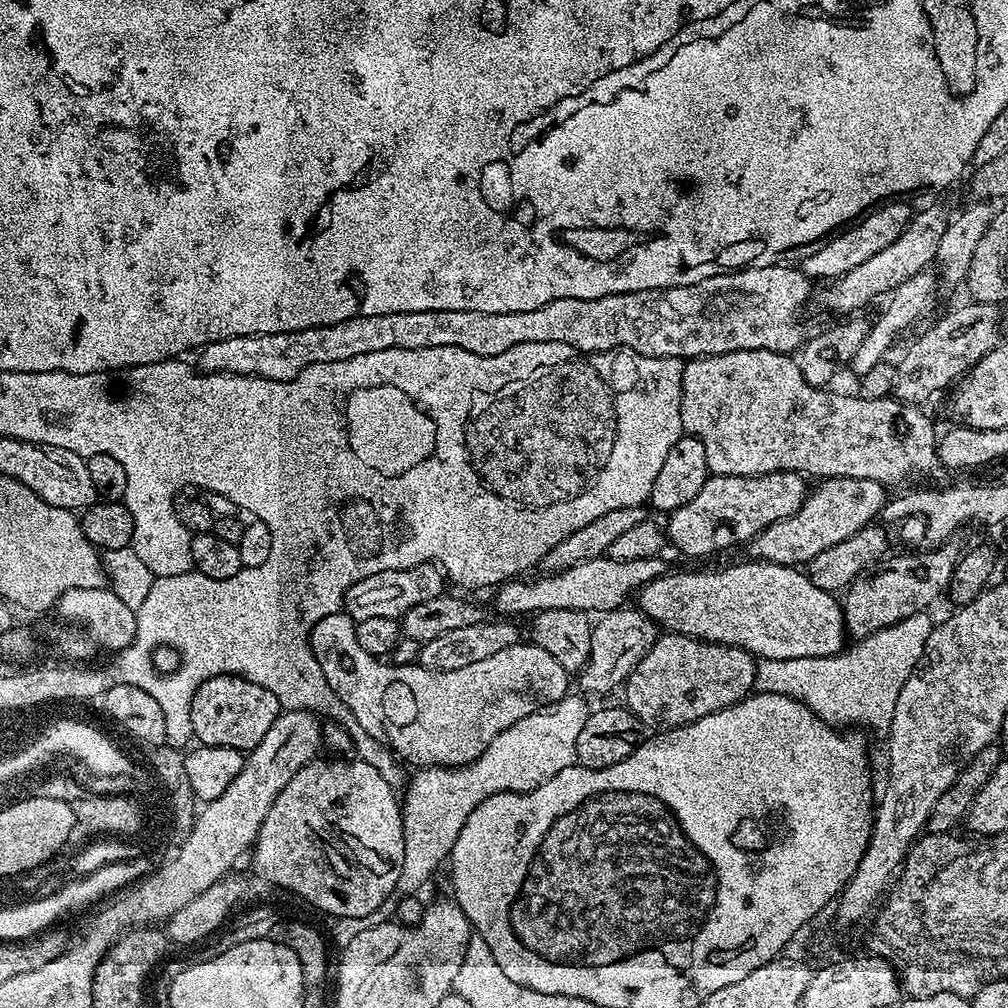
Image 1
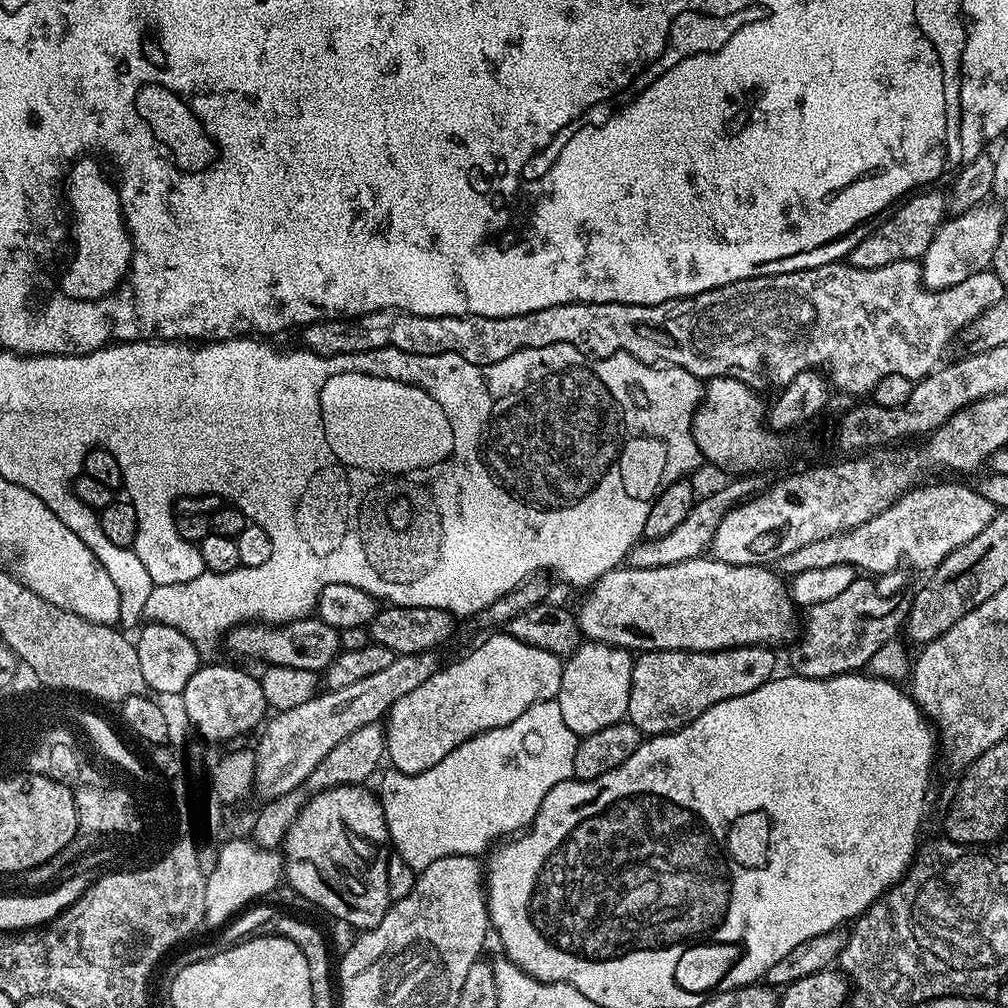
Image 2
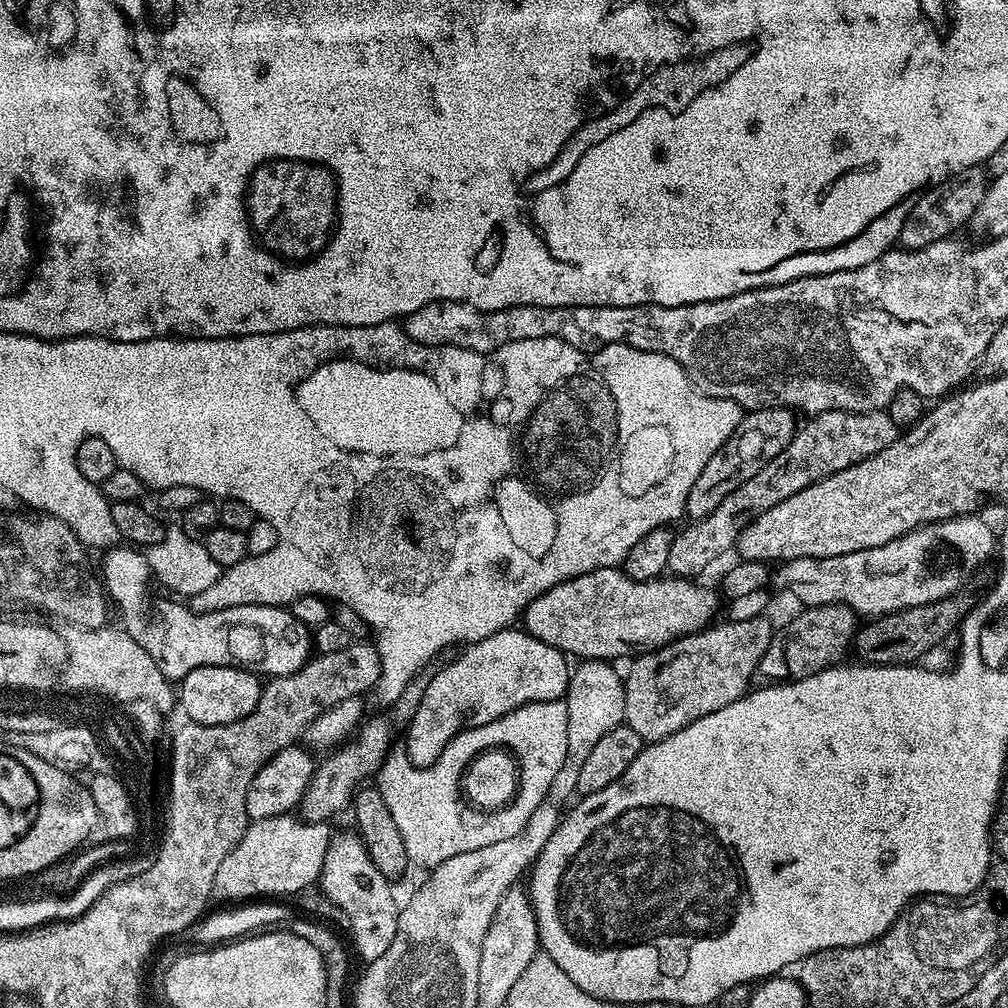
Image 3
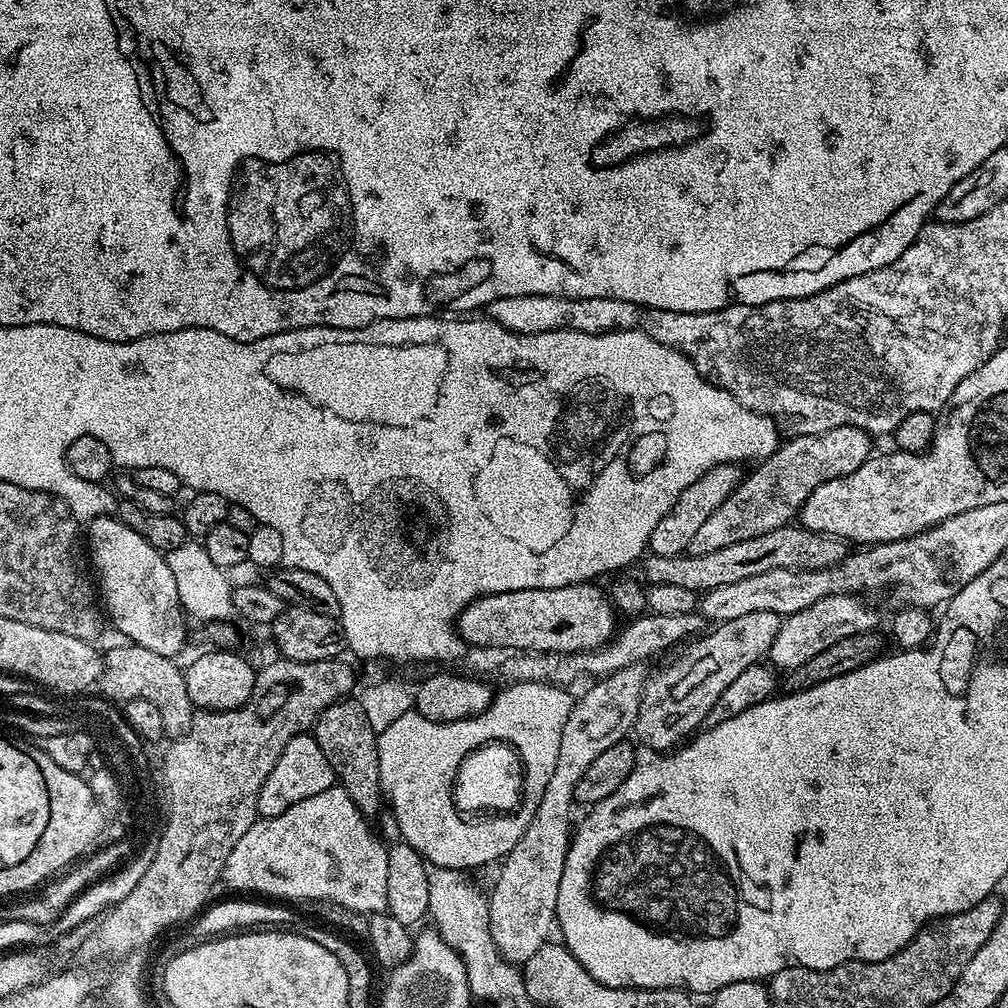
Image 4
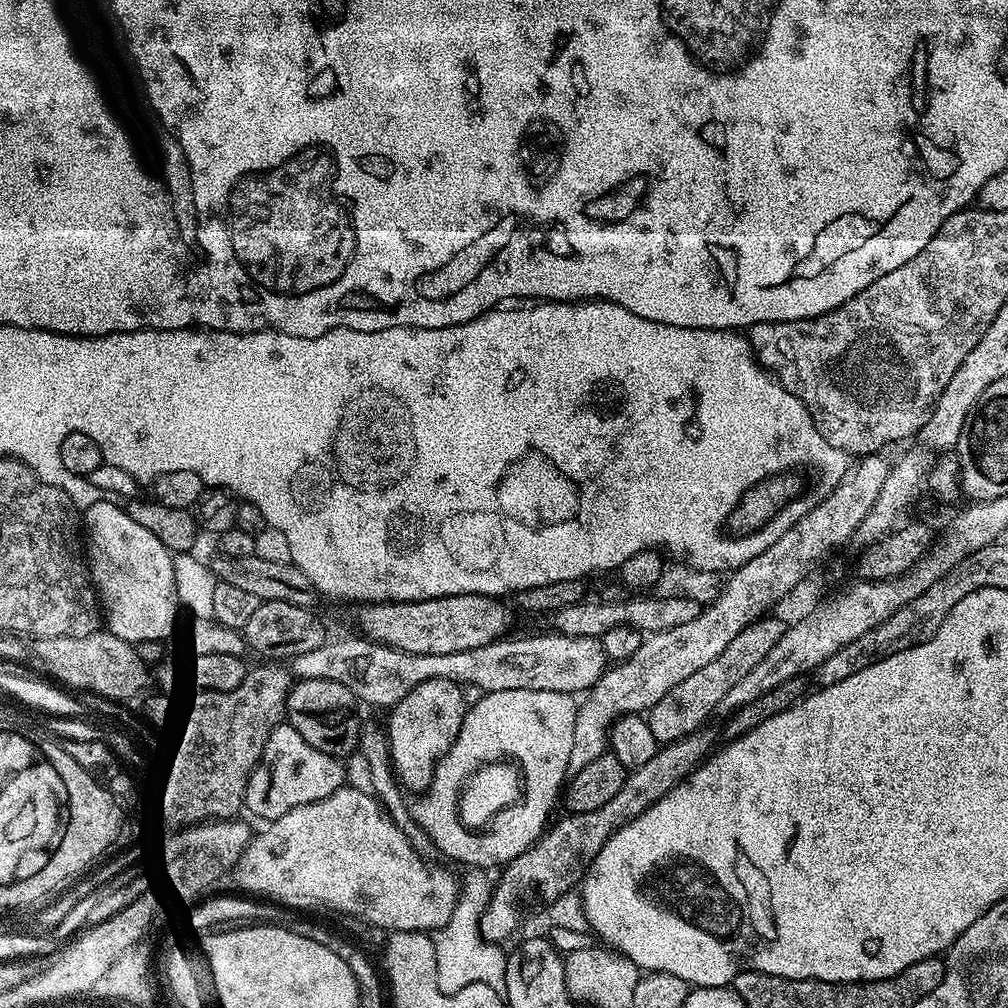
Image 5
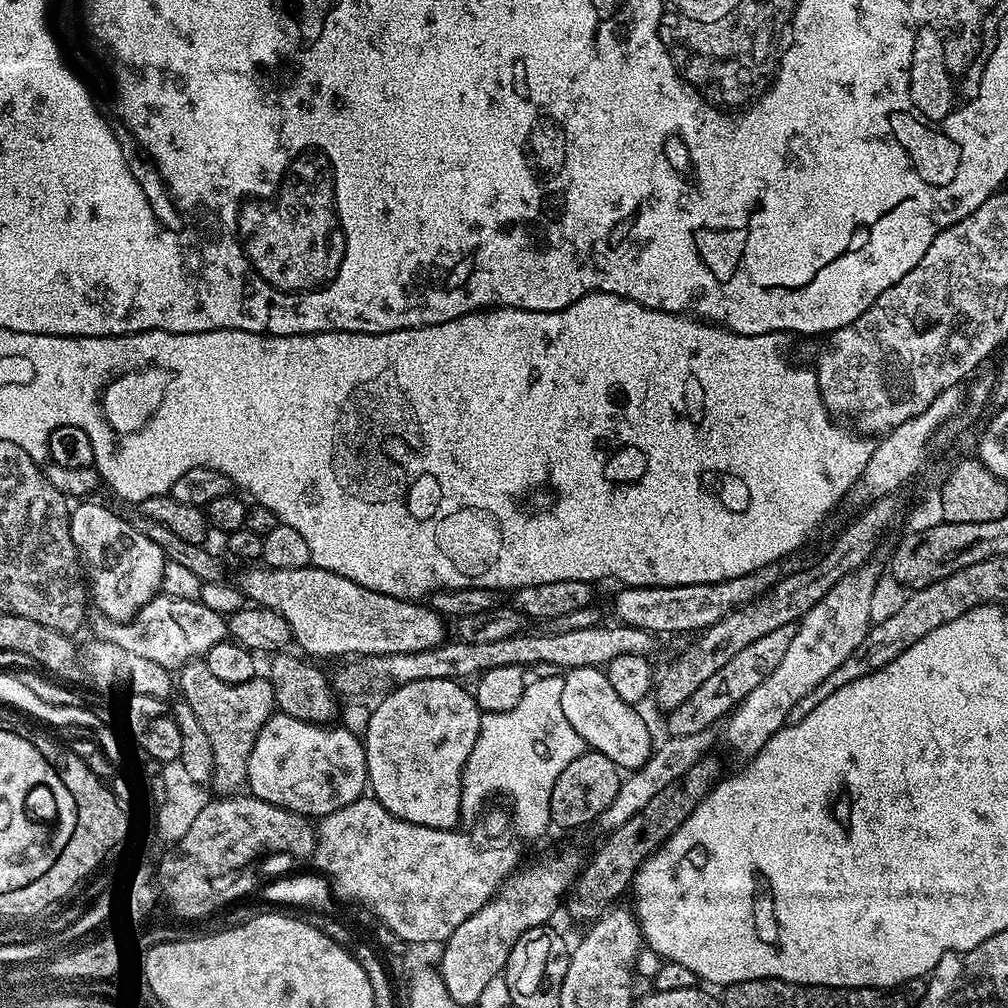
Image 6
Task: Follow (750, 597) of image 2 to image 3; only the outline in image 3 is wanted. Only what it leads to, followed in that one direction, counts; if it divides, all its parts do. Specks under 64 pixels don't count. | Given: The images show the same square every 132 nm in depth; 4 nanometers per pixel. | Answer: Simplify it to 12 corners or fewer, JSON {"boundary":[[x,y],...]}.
{"boundary":[[619,567],[529,602],[523,631],[615,661],[700,632],[717,593]]}

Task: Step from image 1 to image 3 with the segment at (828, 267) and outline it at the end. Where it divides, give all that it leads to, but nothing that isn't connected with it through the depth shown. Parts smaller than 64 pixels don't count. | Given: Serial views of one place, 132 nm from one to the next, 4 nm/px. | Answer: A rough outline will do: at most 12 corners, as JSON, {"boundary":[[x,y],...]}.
{"boundary":[[967,168],[915,197],[899,247],[957,235],[978,210],[990,176]]}

